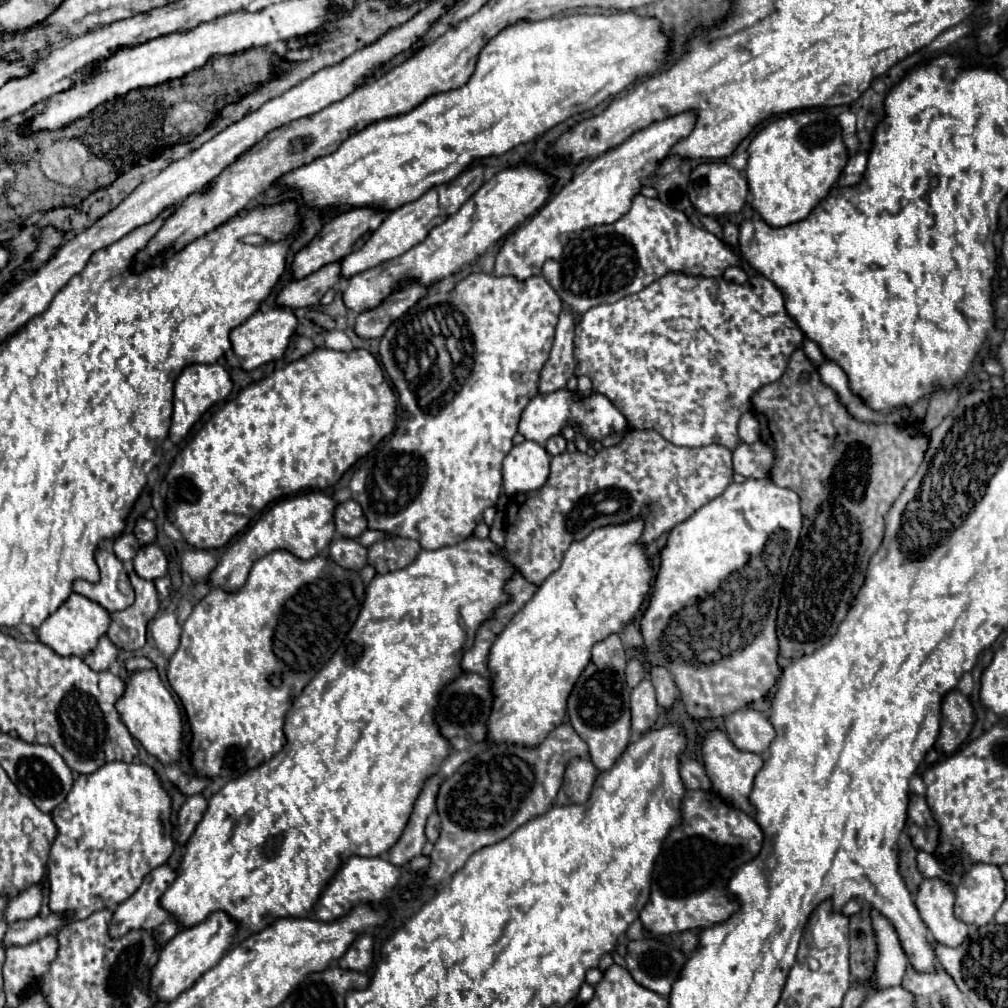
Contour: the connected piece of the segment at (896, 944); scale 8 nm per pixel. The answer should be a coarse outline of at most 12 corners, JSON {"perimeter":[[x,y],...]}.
{"perimeter":[[873,910],[879,988],[899,986],[907,956],[891,922]]}

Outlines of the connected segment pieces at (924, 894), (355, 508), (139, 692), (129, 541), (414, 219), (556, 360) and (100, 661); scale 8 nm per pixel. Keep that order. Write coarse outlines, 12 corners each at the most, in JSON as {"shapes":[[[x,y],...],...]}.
{"shapes":[[[923,880],[915,904],[935,942],[959,946],[967,924],[953,916],[955,894]],[[347,500],[335,510],[337,534],[359,538],[367,530],[363,508]],[[157,670],[131,672],[121,720],[163,766],[179,762],[183,716]],[[133,534],[115,538],[113,550],[117,558],[129,566],[139,550]],[[483,166],[389,212],[341,260],[351,278],[423,242],[481,188]],[[559,314],[557,334],[541,370],[539,392],[563,390],[573,376],[573,326]],[[107,636],[83,660],[101,672],[117,660],[119,650]]]}

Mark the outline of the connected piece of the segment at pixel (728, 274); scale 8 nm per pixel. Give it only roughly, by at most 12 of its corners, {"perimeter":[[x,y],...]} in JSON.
{"perimeter":[[739,266],[725,270],[723,278],[727,282],[743,284],[747,274]]}

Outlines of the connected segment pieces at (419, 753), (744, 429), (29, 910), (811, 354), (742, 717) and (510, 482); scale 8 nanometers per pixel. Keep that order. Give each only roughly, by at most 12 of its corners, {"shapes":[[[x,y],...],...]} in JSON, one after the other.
{"shapes":[[[473,534],[377,574],[161,906],[255,934],[385,854],[517,568]],[[753,413],[740,418],[738,435],[752,444],[760,439],[759,423]],[[29,886],[5,906],[5,920],[29,920],[43,906],[39,886]],[[805,340],[803,352],[815,366],[825,360],[819,346]],[[749,708],[729,714],[733,746],[763,754],[775,738],[773,724]],[[525,440],[503,460],[505,494],[539,490],[551,454]]]}

